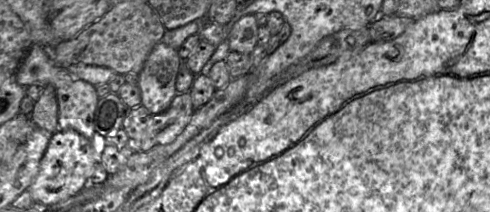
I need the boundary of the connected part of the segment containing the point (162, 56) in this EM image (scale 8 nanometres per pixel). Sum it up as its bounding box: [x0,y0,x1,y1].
[139,41,181,115]

